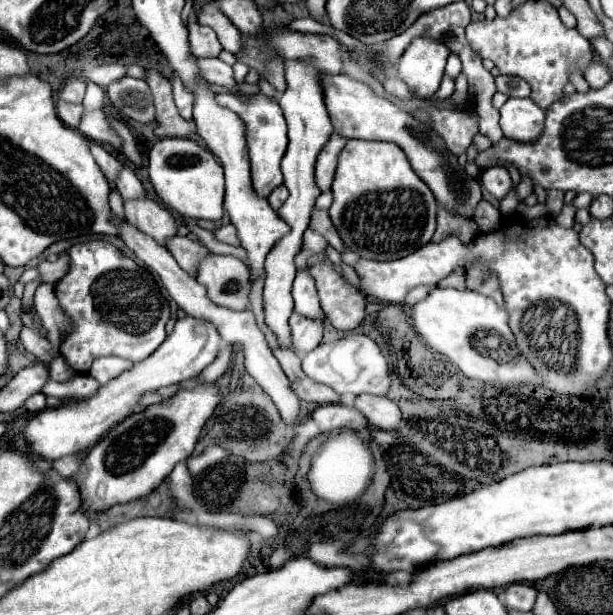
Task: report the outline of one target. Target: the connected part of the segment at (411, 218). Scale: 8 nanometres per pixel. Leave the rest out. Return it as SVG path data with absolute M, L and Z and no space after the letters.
M348 139L346 147L338 157L336 177L332 183L334 201L330 207L330 219L338 229L342 241L360 257L372 261L392 261L402 259L416 251L418 247L426 245L436 229L436 199L430 187L414 173L410 167L404 151L394 143L384 141L362 141L362 139Z

